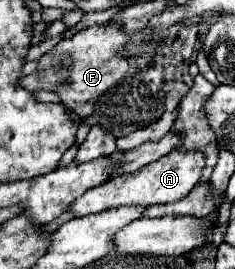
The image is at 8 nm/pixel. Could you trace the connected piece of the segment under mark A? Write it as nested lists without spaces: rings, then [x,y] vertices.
[[[172,151],[166,157],[134,171],[134,173],[124,173],[122,177],[114,177],[98,187],[88,189],[82,197],[78,197],[72,205],[70,211],[78,217],[90,215],[90,213],[100,213],[110,207],[122,207],[122,205],[156,205],[156,203],[172,203],[180,201],[190,193],[200,183],[202,169],[204,169],[204,159],[202,153],[198,151]]]

